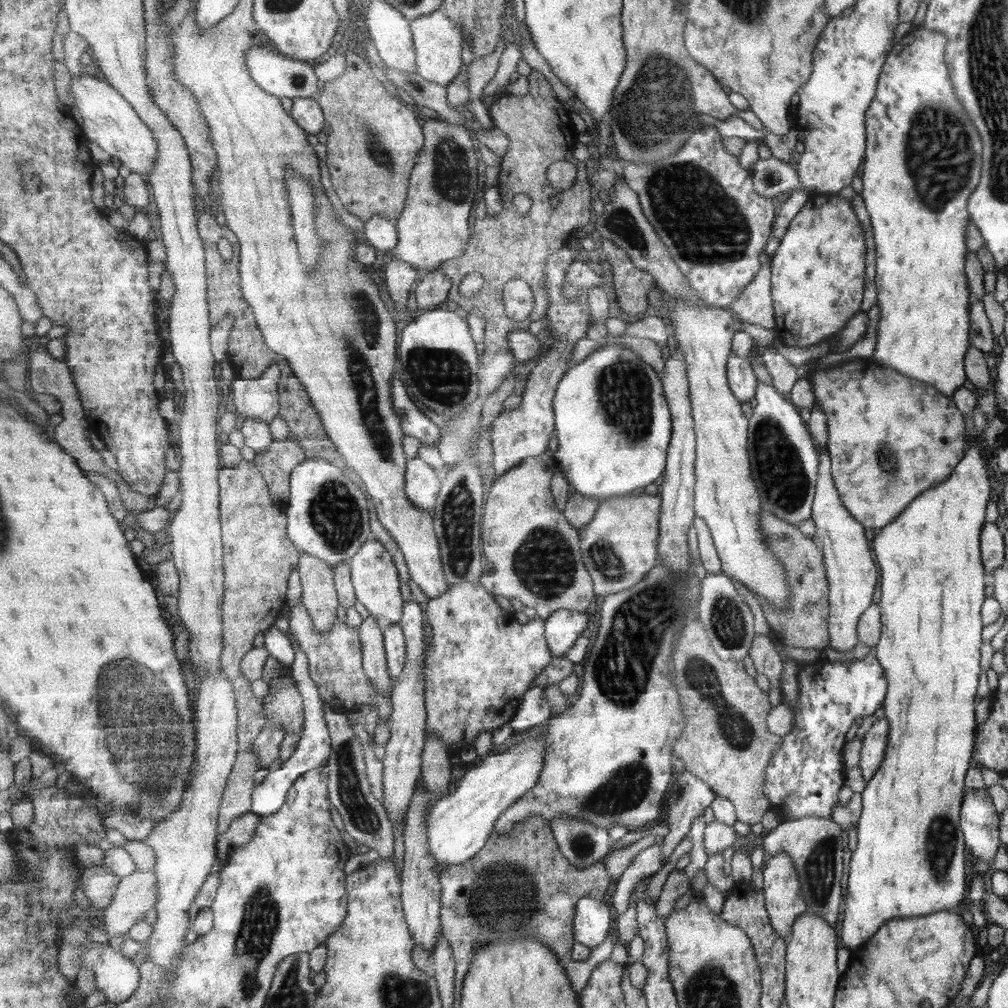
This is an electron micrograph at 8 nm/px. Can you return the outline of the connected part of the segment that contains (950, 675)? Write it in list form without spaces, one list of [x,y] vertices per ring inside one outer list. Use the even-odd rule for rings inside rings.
[[[975,445],[965,446],[962,457],[953,467],[948,477],[935,487],[929,488],[913,498],[913,501],[909,502],[909,506],[905,510],[902,510],[883,528],[876,530],[873,540],[871,540],[873,556],[875,556],[879,571],[879,588],[881,590],[878,603],[881,629],[879,630],[879,639],[871,650],[875,650],[873,655],[876,656],[878,663],[881,665],[886,680],[886,693],[878,715],[886,718],[888,733],[881,764],[865,783],[864,789],[859,792],[862,805],[859,818],[855,824],[856,848],[851,853],[849,870],[847,870],[847,895],[845,896],[843,920],[841,920],[841,934],[839,934],[840,942],[849,951],[858,950],[886,920],[921,916],[921,914],[927,915],[938,911],[952,911],[964,902],[968,885],[969,857],[962,838],[959,813],[965,788],[963,777],[970,766],[974,745],[976,724],[975,714],[973,713],[973,697],[976,695],[977,676],[982,671],[979,669],[979,645],[981,644],[980,633],[983,625],[980,619],[980,608],[984,601],[984,570],[980,561],[979,535],[985,520],[985,507],[989,498],[987,473],[985,473],[985,465],[979,456],[979,451]]]

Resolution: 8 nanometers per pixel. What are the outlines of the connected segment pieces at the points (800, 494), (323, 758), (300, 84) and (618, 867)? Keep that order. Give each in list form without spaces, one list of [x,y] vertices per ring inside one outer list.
[[[757,382],[755,407],[752,408],[752,413],[747,423],[746,447],[751,469],[750,475],[755,483],[755,492],[759,496],[760,508],[769,511],[774,517],[797,526],[798,522],[810,518],[817,478],[817,446],[811,440],[798,409],[763,382]]]
[[[286,633],[286,637],[295,648],[295,662],[290,664],[292,674],[296,678],[299,690],[304,698],[305,703],[305,726],[301,735],[301,740],[295,749],[295,752],[286,760],[278,769],[271,771],[262,782],[256,786],[253,793],[252,811],[257,815],[269,816],[279,812],[285,804],[290,788],[293,788],[295,781],[307,771],[315,770],[322,764],[325,764],[330,757],[332,751],[332,738],[324,717],[325,699],[321,696],[321,692],[316,682],[310,675],[310,666],[305,652],[297,646],[297,642],[293,639],[293,635]]]
[[[254,46],[248,52],[248,67],[252,71],[255,82],[269,94],[277,95],[277,98],[309,98],[316,97],[320,92],[319,79],[315,76],[313,63],[301,59],[290,59],[277,52],[272,47]]]
[[[647,836],[637,840],[629,846],[609,852],[609,855],[604,858],[603,863],[609,870],[609,875],[611,875],[612,879],[611,882],[617,884],[619,878],[625,874],[625,870],[631,866],[631,862],[633,862],[635,856],[639,856],[646,848],[658,844],[659,837]]]

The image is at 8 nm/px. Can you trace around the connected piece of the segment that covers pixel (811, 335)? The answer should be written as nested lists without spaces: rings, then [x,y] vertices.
[[[808,194],[770,258],[775,336],[791,347],[829,344],[859,311],[865,244],[851,203],[837,194]]]

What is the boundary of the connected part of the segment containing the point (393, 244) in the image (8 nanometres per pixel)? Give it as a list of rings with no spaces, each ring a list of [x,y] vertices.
[[[377,214],[372,220],[365,222],[363,233],[365,236],[362,238],[379,253],[385,250],[394,253],[397,248],[399,238],[397,224],[384,216]]]

